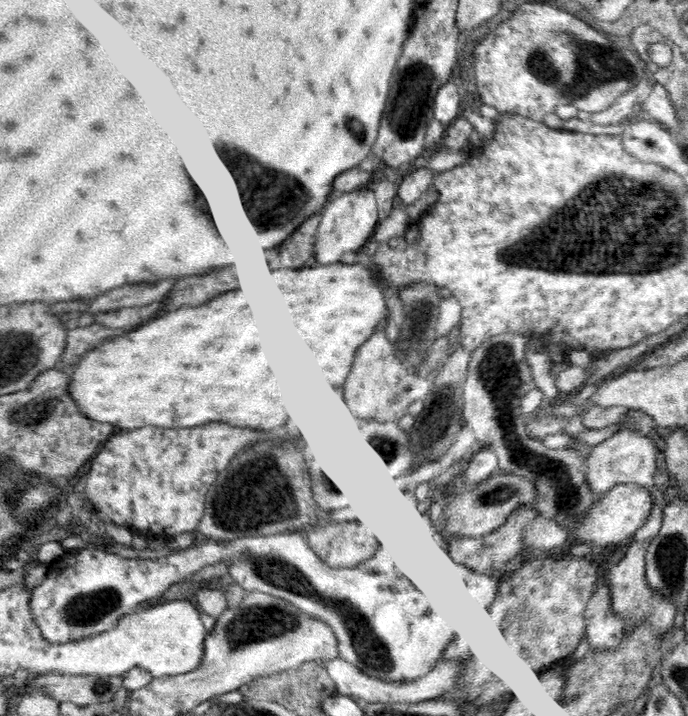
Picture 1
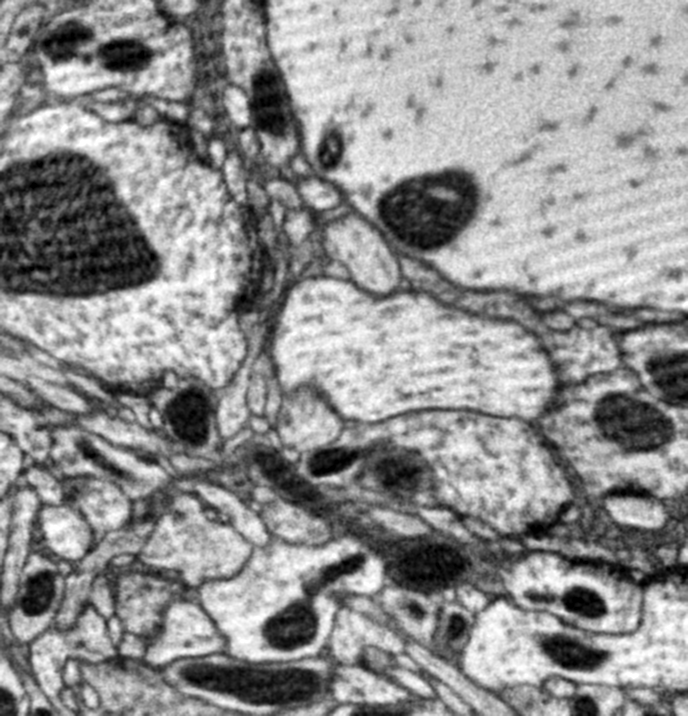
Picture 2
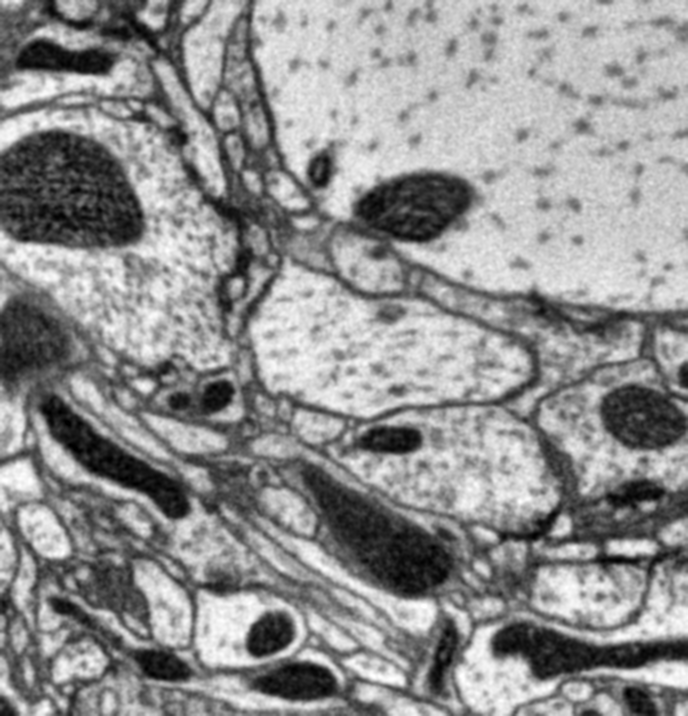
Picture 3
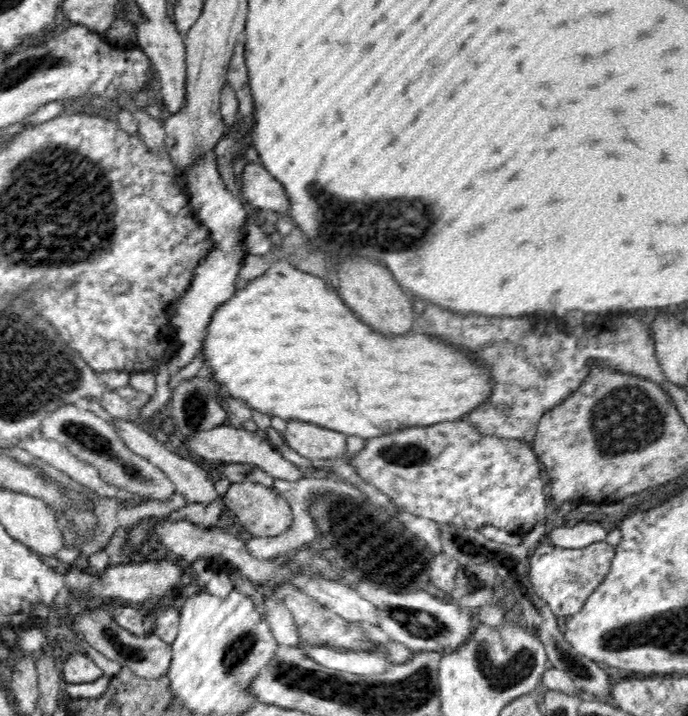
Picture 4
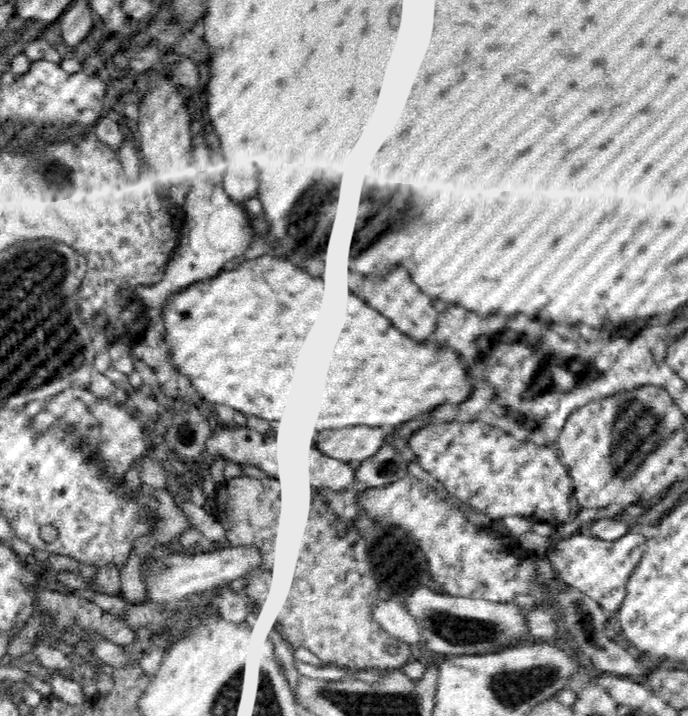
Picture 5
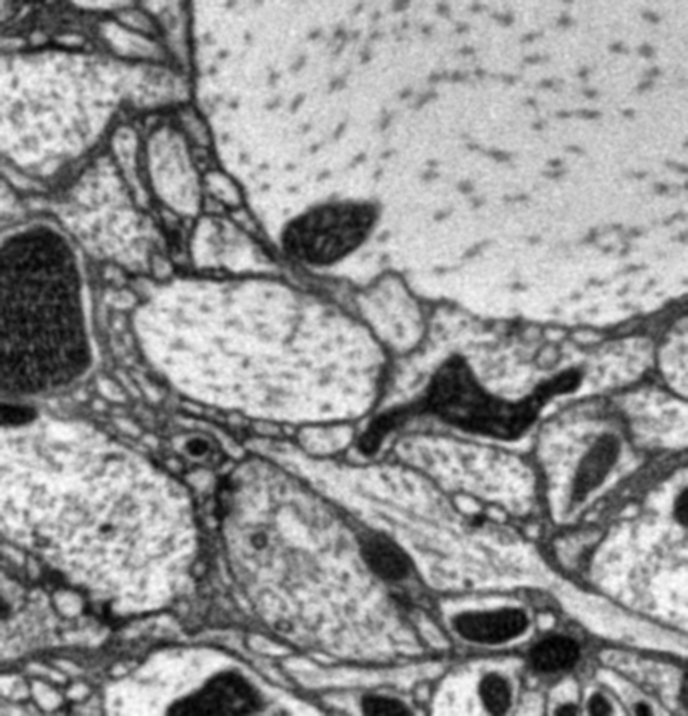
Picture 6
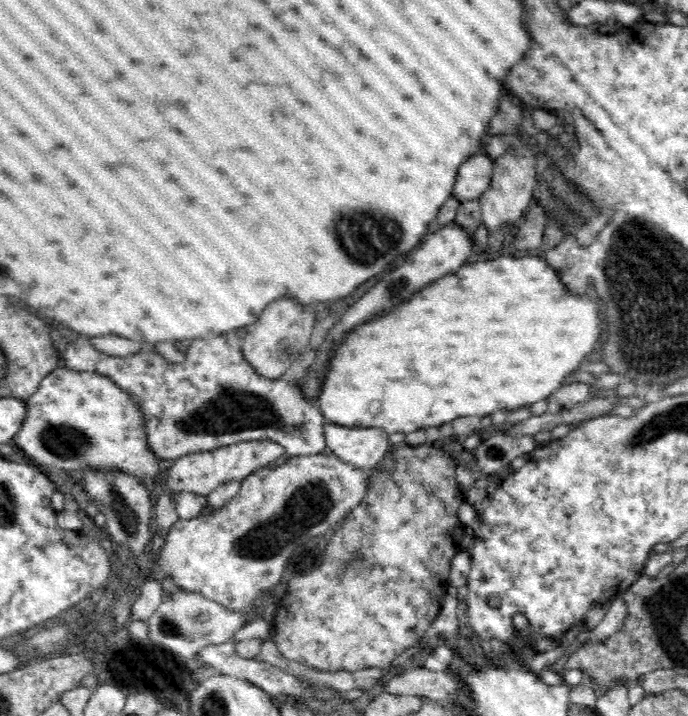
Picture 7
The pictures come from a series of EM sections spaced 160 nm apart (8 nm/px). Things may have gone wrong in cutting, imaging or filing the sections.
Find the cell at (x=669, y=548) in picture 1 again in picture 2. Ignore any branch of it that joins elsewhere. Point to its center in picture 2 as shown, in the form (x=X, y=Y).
(x=41, y=591)

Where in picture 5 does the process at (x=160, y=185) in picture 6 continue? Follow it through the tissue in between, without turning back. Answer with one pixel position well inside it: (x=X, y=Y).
(x=164, y=123)

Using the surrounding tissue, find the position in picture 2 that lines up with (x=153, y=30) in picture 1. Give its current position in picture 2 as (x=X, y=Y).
(x=547, y=31)

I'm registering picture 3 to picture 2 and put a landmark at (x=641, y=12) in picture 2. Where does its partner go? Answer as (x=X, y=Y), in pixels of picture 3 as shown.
(x=644, y=25)

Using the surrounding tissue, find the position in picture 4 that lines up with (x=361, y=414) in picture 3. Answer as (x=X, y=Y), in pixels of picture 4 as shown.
(x=362, y=428)

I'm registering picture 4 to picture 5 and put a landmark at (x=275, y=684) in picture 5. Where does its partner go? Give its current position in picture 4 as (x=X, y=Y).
(x=249, y=670)

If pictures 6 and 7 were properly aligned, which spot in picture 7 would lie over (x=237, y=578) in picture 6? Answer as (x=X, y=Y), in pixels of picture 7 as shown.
(x=448, y=588)

